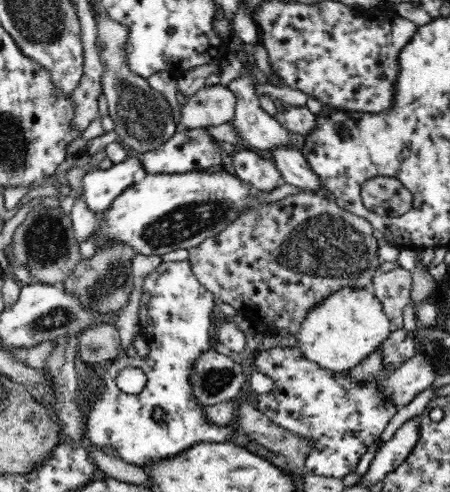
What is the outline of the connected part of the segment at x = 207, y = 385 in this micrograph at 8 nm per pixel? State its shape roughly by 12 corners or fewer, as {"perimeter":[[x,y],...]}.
{"perimeter":[[211,349],[189,377],[192,395],[210,406],[246,384],[242,364]]}

